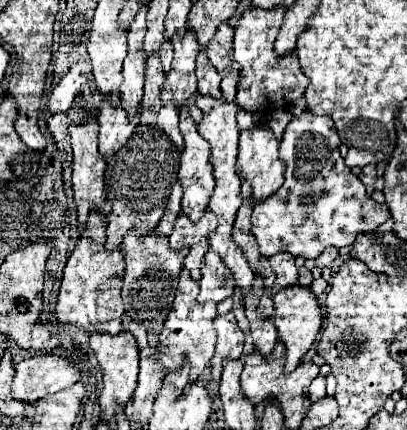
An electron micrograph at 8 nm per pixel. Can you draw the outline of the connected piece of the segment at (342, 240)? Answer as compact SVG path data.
M305 110L287 124L279 148L281 160L287 162L285 182L271 198L255 202L251 218L251 232L263 256L289 252L317 258L327 246L351 246L359 232L371 232L389 218L387 205L371 200L361 180L345 166L339 146L341 140L329 116Z

